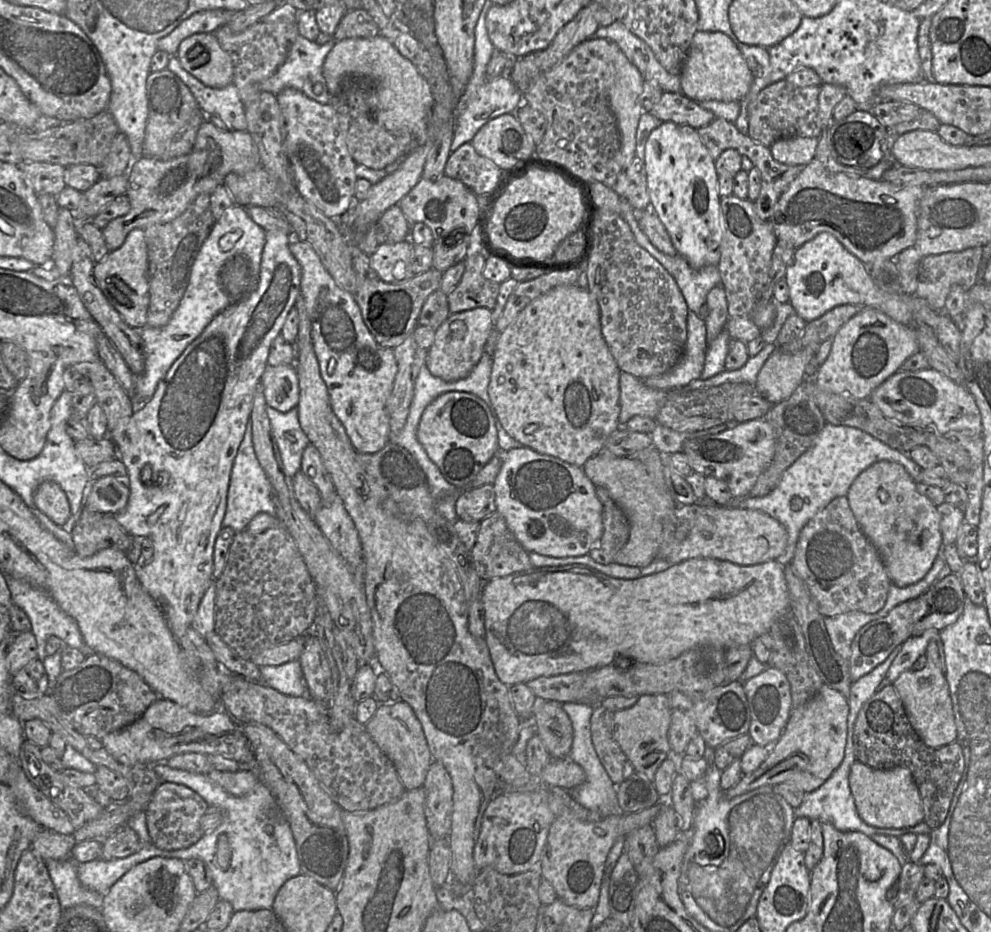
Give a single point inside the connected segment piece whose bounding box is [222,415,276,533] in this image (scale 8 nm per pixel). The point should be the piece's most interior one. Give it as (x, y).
(249, 493)

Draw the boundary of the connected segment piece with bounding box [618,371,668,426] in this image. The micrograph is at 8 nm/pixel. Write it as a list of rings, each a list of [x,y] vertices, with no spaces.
[[[620,372],[620,414],[618,421],[624,426],[635,415],[654,418],[663,404],[667,390],[647,387],[644,382],[627,372]]]

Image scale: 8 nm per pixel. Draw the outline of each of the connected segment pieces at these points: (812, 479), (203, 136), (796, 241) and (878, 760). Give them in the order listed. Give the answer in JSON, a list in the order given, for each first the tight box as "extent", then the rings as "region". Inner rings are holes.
[{"extent":[728,423,922,566],"region":[[[826,423],[812,446],[804,452],[783,474],[779,485],[763,497],[746,496],[741,501],[732,501],[728,507],[760,510],[778,520],[788,533],[785,551],[776,561],[782,566],[792,563],[799,534],[806,523],[833,499],[847,496],[856,477],[872,464],[879,461],[891,461],[901,464],[916,483],[922,482],[922,468],[908,455],[889,447],[862,430]],[[795,497],[803,499],[803,507],[796,512],[791,509]]]},{"extent":[102,119,259,251],"region":[[[206,119],[201,123],[195,144],[188,154],[166,161],[143,157],[133,164],[128,172],[125,193],[131,208],[126,215],[113,219],[102,229],[107,247],[110,251],[120,248],[133,229],[174,220],[199,194],[211,193],[222,185],[227,174],[243,174],[259,165],[259,152],[248,131],[221,130]]]},{"extent":[770,158,929,267],"region":[[[814,158],[811,163],[805,165],[781,195],[770,222],[777,241],[787,241],[796,249],[819,233],[828,232],[868,267],[876,262],[894,259],[903,250],[914,246],[917,235],[918,206],[927,188],[929,187],[900,187],[884,180],[832,172]]]},{"extent":[853,684,965,830],"region":[[[892,684],[879,688],[864,703],[855,721],[853,741],[856,760],[871,768],[908,768],[922,800],[923,821],[931,830],[943,824],[965,769],[963,750],[957,741],[939,748],[927,746],[912,728],[903,703]]]}]

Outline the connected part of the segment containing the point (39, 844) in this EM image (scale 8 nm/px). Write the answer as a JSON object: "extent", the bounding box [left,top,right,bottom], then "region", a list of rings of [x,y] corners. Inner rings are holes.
{"extent":[32,828,75,861],"region":[[[42,828],[32,841],[32,849],[43,861],[71,858],[75,840],[72,836],[62,835]]]}

